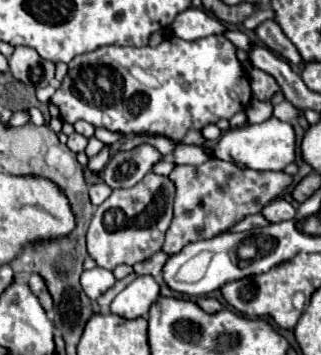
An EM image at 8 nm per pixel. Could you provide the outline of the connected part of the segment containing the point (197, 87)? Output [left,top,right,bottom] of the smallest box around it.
[51,35,251,141]

